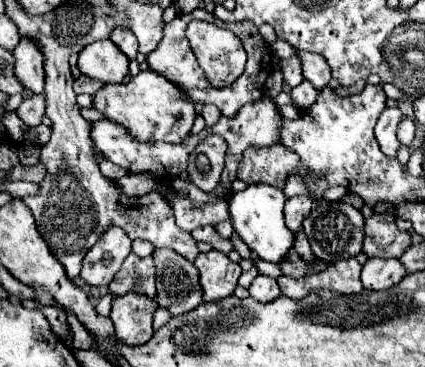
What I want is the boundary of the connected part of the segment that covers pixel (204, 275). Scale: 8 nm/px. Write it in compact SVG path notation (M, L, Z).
M211 250L207 254L199 254L193 264L199 270L203 300L223 300L233 294L241 276L241 266L231 262L227 254Z

